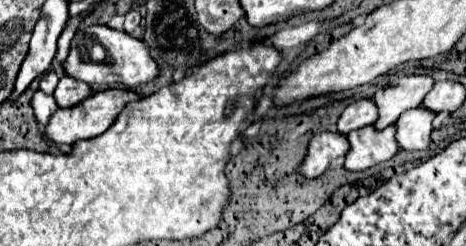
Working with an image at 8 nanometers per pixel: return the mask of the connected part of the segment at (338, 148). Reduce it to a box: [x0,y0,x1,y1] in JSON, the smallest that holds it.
[299,131,351,179]

